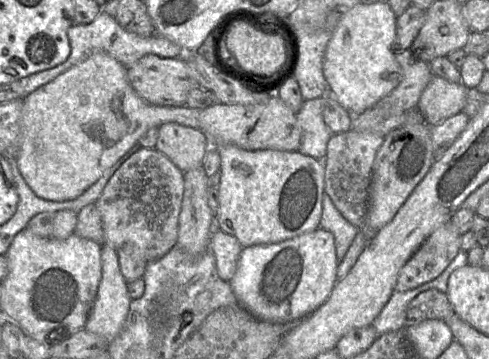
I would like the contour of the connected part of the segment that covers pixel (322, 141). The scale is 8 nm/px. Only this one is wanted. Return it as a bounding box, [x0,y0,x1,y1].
[296,98,333,161]

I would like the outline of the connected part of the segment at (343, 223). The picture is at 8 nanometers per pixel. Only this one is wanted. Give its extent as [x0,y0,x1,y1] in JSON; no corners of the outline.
[320,192,359,263]

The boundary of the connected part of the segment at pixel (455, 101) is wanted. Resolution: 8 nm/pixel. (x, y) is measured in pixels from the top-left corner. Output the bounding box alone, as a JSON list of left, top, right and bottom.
[416,75,468,126]

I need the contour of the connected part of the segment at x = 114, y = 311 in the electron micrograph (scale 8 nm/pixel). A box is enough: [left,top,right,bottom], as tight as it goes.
[85,243,132,340]

